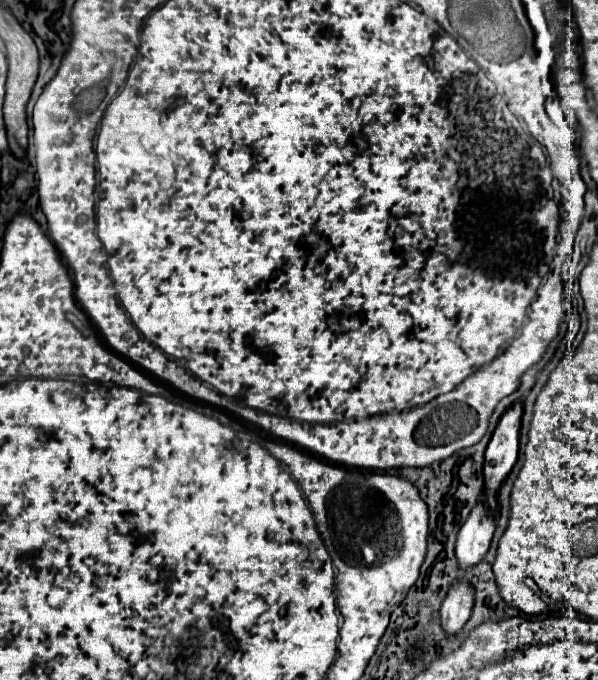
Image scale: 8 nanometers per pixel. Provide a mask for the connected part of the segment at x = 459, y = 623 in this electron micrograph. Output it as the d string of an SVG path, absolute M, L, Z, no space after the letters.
M455 582L441 606L441 628L445 630L447 636L457 636L463 630L471 616L471 608L473 608L471 588L467 588L467 584Z

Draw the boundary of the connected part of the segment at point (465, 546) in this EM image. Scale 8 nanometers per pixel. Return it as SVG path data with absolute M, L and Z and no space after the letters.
M479 502L457 536L455 556L461 570L469 570L485 558L495 532L495 524L495 518Z

